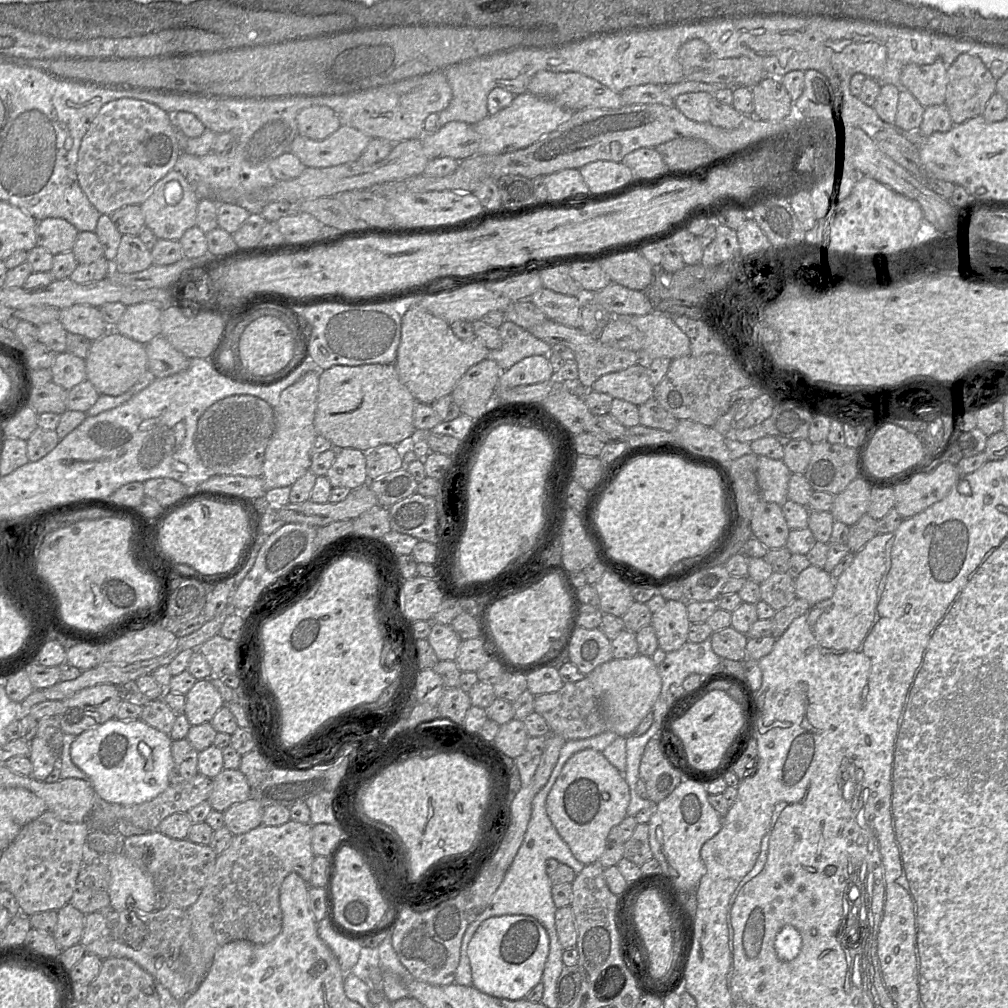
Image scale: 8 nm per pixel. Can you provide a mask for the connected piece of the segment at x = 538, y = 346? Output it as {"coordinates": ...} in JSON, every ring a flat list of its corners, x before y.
{"coordinates":[[505,320,498,328,502,338,500,349,489,350,486,359,494,360,502,370,507,370,520,360,542,355,549,357,551,345,536,338,531,332]]}

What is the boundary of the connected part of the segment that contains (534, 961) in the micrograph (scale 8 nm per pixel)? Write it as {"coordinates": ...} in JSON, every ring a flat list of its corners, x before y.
{"coordinates":[[490,917,480,924,468,944,472,985,479,991,497,998,523,999,541,981,548,953,549,935,534,917]]}

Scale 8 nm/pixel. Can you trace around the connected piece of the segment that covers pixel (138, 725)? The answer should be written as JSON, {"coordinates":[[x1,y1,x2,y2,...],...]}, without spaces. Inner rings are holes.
{"coordinates":[[114,717,78,735,71,745,71,760,88,776,99,800,137,805,154,799,169,787,173,769,172,742,168,734,141,719,120,720],[140,742,151,748,148,758,139,753]]}

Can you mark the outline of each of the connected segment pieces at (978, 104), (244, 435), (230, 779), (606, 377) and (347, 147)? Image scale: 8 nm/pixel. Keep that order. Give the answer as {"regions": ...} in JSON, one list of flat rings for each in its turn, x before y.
{"regions":[[[960,55,948,68,945,106,953,124,959,125,981,116,996,93,996,83,979,58]],[[251,395,226,397,211,405,199,418,195,448,212,475,261,477,264,454,275,430,275,411,266,401]],[[223,769,212,779,212,790,207,799,213,810,224,812,234,804,251,797,251,787,238,769]],[[637,363,624,370,604,374,592,384,591,389,636,406,644,404,654,396,647,363]],[[341,125,321,141,298,135,290,146,290,152,307,168,327,168,357,161,371,139,353,127]]]}

